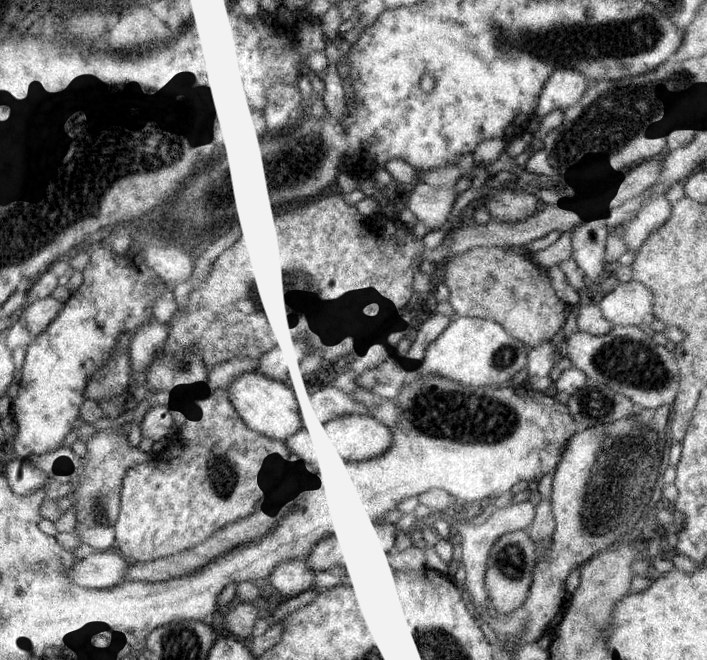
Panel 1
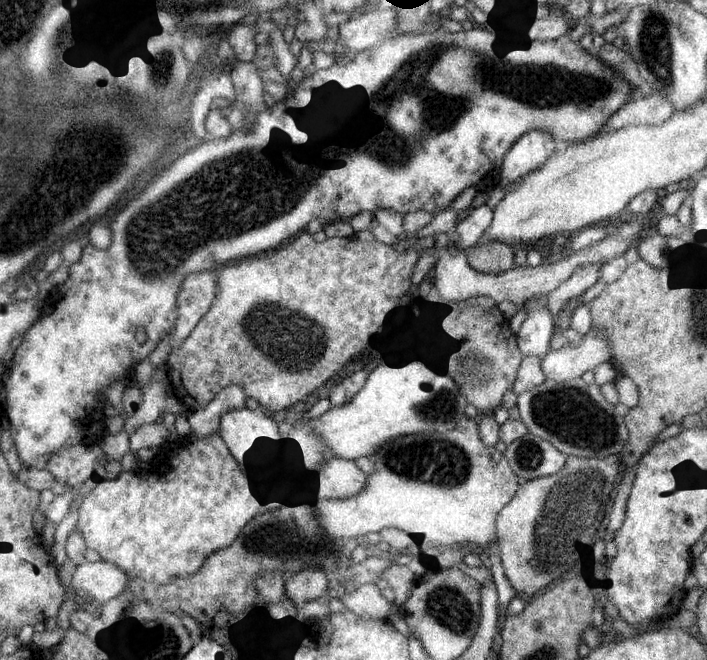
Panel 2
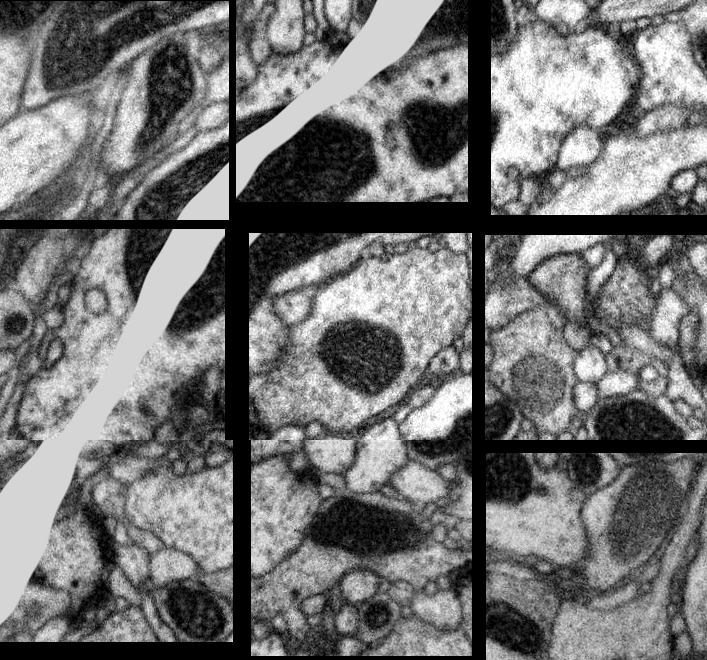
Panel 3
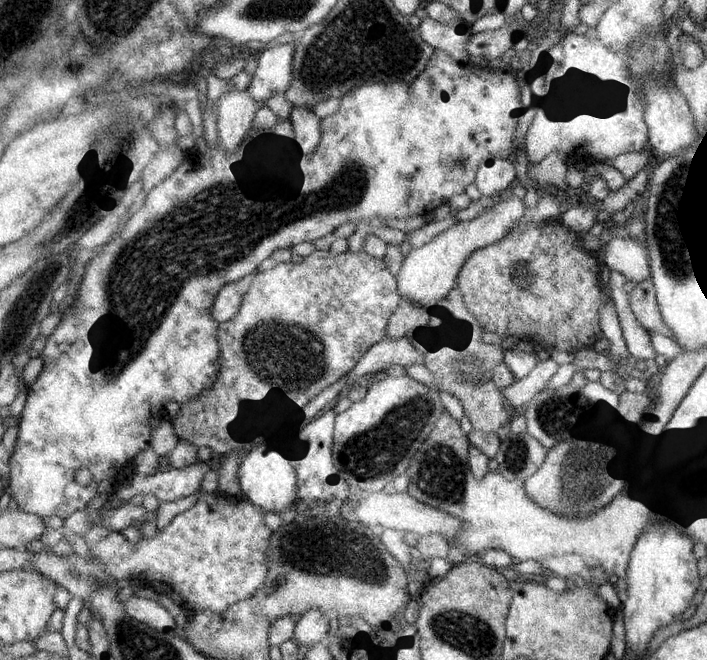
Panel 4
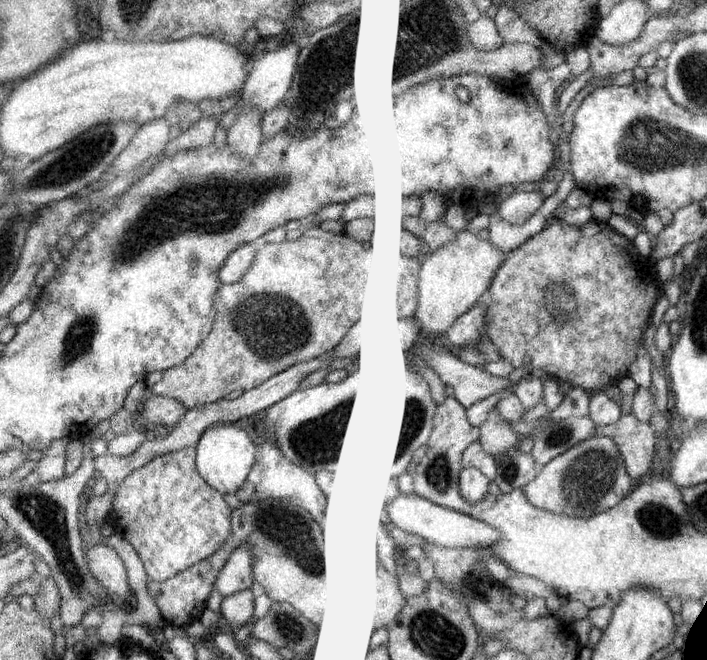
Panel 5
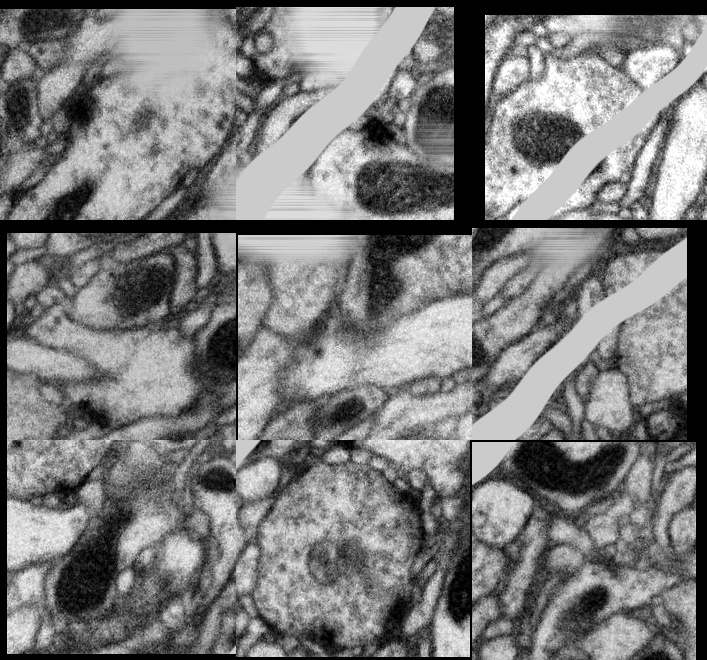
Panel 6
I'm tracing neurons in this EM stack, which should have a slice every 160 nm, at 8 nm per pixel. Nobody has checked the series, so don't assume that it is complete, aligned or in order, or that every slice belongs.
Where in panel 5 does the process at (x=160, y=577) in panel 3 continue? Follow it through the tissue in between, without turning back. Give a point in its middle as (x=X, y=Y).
(x=107, y=565)

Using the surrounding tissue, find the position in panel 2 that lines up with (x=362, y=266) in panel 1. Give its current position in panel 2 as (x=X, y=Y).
(x=326, y=297)

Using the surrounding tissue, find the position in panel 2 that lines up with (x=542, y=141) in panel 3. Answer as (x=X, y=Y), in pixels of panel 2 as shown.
(x=487, y=156)

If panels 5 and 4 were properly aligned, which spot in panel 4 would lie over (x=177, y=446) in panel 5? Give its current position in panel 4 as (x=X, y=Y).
(x=224, y=487)

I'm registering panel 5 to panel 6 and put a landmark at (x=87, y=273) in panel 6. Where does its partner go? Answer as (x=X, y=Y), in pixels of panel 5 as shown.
(x=552, y=451)

